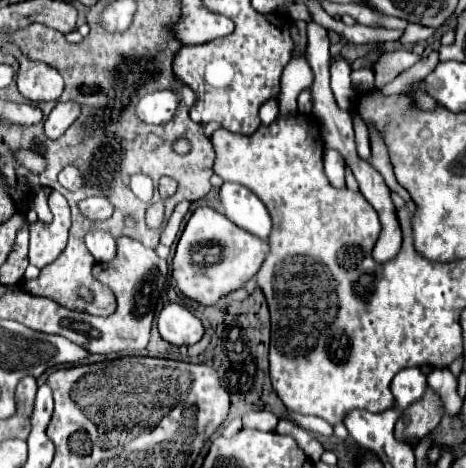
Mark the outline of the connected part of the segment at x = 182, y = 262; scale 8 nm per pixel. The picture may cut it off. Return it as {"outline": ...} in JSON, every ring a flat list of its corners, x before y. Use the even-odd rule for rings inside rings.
{"outline":[[197,207,177,243,171,277,185,297,201,305,215,305,221,297,241,289,249,279,253,279,267,253,267,241,237,227,225,215,213,211,211,207],[209,243,221,247,221,253,213,263,209,261]]}

